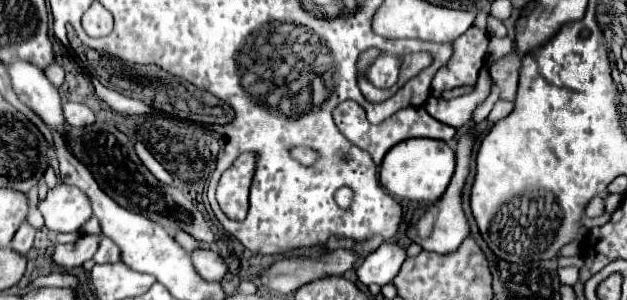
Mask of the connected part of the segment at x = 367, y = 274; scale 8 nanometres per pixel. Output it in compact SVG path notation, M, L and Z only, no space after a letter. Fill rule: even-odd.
M384 242L378 250L374 250L370 256L364 258L364 262L358 268L358 280L362 284L390 284L394 276L400 272L402 264L406 260L406 250L400 248L396 242Z

